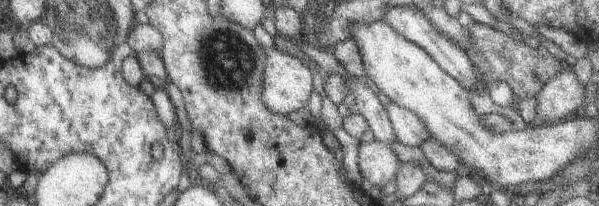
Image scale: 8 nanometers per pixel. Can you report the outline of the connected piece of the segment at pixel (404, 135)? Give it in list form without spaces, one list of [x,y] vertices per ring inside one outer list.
[[[396,103],[385,107],[394,129],[395,140],[401,145],[421,148],[422,144],[432,137],[426,130],[426,124],[411,110]]]

